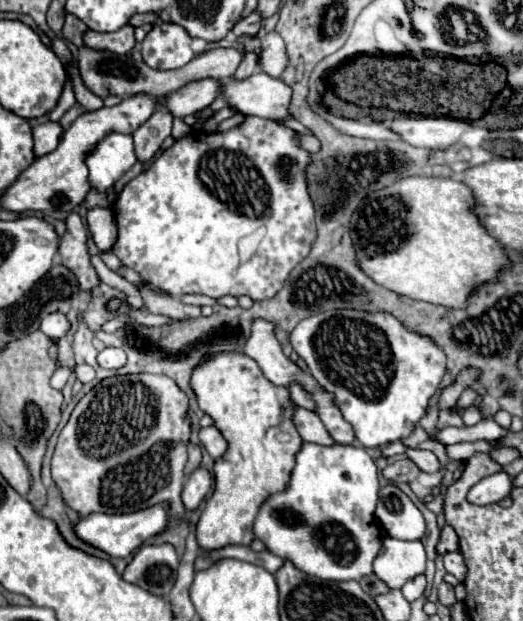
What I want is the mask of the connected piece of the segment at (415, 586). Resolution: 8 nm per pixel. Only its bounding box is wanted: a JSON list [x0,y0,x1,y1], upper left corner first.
[401,576,425,602]

